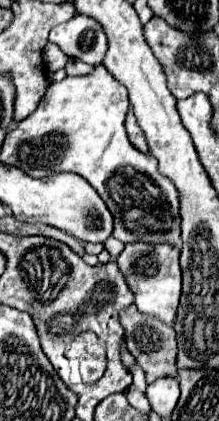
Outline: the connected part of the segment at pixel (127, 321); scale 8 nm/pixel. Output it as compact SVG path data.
M135 305L127 307L121 311L121 325L125 327L125 337L127 337L127 349L135 357L137 365L145 371L147 383L153 383L159 377L177 377L177 339L173 327L161 323L159 319L143 315Z

